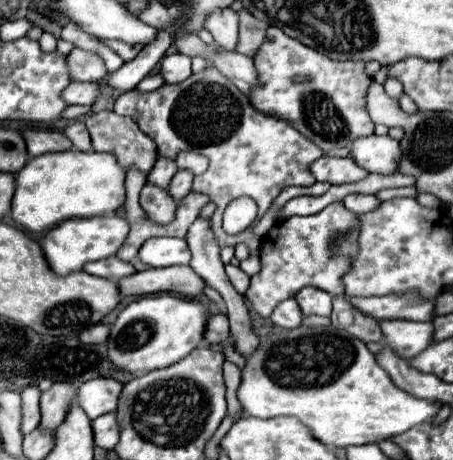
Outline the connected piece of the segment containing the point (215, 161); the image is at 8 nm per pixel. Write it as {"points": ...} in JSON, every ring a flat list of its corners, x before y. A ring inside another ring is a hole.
{"points":[[213,67,193,73,183,83,163,85,151,93,131,89,117,97,113,111,131,117,139,129,155,141,159,153,165,157,175,159,183,149,195,149,209,157,209,169,193,179,193,189,209,193,211,201,217,205,211,221,219,245,235,247,237,243,247,243,251,255,259,255,259,239,251,235,251,231,243,235,227,235,221,227,221,215,229,201,247,195,257,201,259,217,263,217,281,189,289,185,307,187,315,183,309,165,323,155,323,149,313,141,307,141,307,137,287,121,255,111,247,95,235,89,235,85,231,85,231,81]]}

